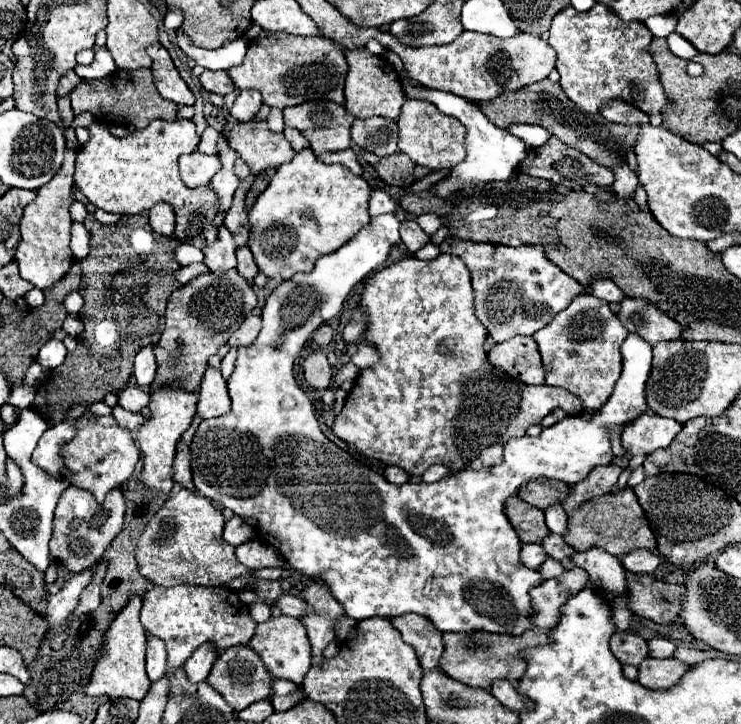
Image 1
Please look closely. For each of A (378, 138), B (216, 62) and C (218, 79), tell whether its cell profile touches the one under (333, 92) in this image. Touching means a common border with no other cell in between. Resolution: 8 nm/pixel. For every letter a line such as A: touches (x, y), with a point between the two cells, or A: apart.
A: apart
B: touches (243, 58)
C: touches (231, 79)

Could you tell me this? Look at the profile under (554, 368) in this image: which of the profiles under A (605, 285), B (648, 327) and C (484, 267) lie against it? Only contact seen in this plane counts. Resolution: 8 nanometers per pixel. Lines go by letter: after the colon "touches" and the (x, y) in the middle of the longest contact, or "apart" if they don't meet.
A: touches (600, 298)
B: touches (622, 324)
C: touches (558, 313)

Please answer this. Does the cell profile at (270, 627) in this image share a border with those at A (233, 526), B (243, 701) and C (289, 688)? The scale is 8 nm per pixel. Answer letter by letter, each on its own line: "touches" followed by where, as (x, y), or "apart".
A: apart
B: touches (262, 660)
C: touches (288, 680)

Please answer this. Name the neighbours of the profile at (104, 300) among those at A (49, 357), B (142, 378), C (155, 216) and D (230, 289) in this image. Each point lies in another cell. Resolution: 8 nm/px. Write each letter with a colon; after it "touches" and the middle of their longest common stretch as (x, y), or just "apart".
A: touches (60, 364)
B: touches (136, 355)
C: touches (154, 230)
D: touches (165, 312)

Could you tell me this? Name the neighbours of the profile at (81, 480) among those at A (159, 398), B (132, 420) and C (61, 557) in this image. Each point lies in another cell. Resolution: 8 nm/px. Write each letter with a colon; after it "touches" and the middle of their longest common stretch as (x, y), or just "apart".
A: touches (137, 445)
B: touches (120, 425)
C: touches (93, 494)

